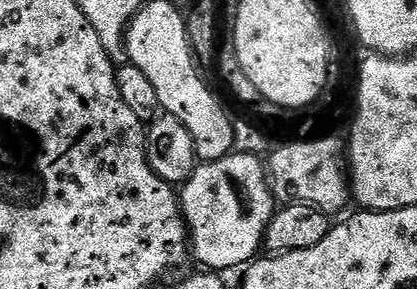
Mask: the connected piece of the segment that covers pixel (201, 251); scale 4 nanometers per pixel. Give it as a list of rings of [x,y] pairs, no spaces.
[[[237,151],[224,159],[197,165],[193,175],[181,186],[180,204],[192,257],[210,271],[241,270],[255,260],[276,212],[276,198],[263,158]]]

